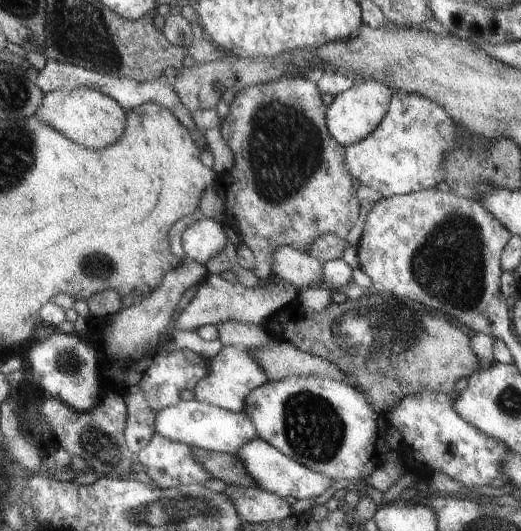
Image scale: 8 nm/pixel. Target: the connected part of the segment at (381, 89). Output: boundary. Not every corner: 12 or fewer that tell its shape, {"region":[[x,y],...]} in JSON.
{"region":[[357,83],[335,97],[327,125],[335,141],[359,145],[379,129],[387,83]]}

